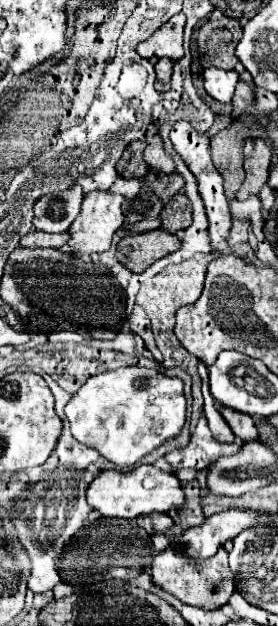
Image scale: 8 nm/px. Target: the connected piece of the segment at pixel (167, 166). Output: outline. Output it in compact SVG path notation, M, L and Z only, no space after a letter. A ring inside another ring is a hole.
M152 123L148 125L148 131L146 131L146 151L144 151L144 159L146 163L152 167L152 169L158 169L158 171L164 171L164 173L170 173L176 169L176 163L174 159L164 151L164 143L162 143L162 137L158 133L158 127Z

